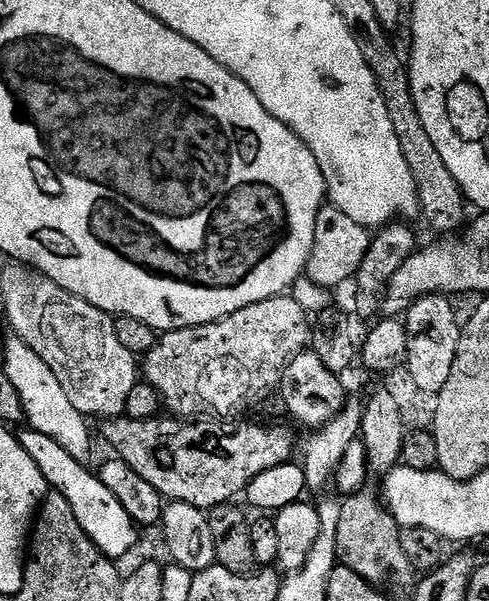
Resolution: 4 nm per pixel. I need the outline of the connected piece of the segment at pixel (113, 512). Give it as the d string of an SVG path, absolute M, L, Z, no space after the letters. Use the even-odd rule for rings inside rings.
M29 426L23 427L17 433L20 446L28 453L28 458L40 466L40 474L44 474L47 485L53 491L64 494L68 498L68 506L72 506L72 514L76 514L76 522L80 522L80 530L88 534L90 541L104 553L109 560L121 561L121 556L126 556L138 544L139 525L134 523L133 518L120 506L116 494L104 486L104 482L98 477L97 471L86 469L83 461L72 458L60 442L52 442L48 434L40 434L40 430ZM23 430L23 432L21 432Z

